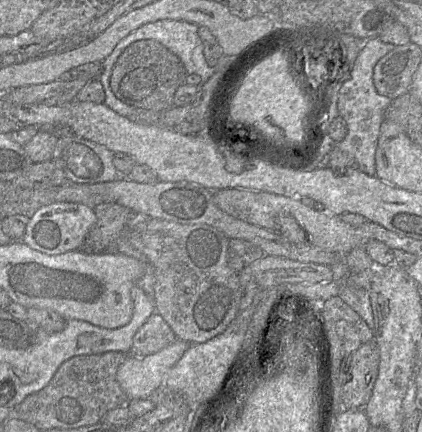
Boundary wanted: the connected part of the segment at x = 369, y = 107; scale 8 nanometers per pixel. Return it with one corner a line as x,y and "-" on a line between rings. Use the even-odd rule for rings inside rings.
379,37
366,40
338,94
337,109
339,116
347,124
347,134
341,142
336,143
336,147
350,154
355,160
355,167
369,176
375,176
375,154
380,127
385,120
385,111
392,101
377,92
373,82
373,72
376,63
393,48
394,45
382,42

